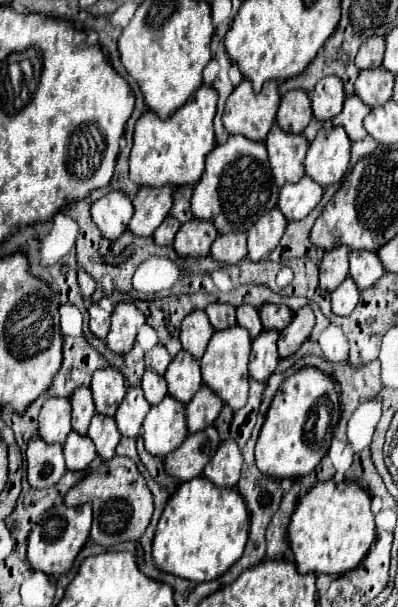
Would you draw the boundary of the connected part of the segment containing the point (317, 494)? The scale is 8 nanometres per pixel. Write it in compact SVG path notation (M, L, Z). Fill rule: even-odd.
M322 481L300 501L288 527L290 547L300 573L342 575L360 565L376 539L370 495L354 481Z

